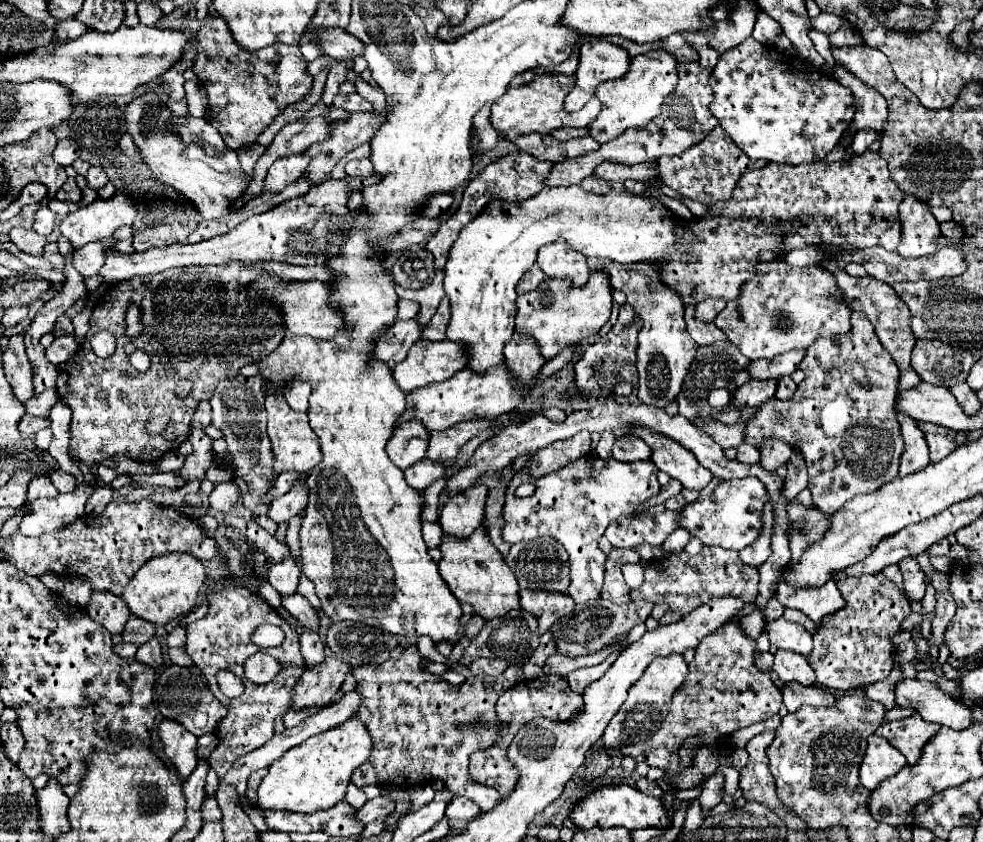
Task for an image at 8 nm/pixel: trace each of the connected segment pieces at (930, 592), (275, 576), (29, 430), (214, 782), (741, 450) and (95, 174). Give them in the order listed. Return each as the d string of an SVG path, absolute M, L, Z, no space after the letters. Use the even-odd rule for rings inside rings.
M927 584L926 592L922 602L923 608L920 611L920 614L925 615L935 610L935 605L936 605L935 594L936 591L935 588L932 586L932 584Z
M290 556L290 562L278 562L278 566L270 566L268 570L268 582L276 588L280 596L290 596L296 592L300 580L300 568L296 566L294 558Z
M24 414L22 420L18 422L18 430L22 436L34 436L40 428L50 426L50 422L42 422L42 418L34 418L30 414Z
M209 768L206 777L205 794L207 798L215 797L218 789L218 776L213 768Z
M742 442L738 446L736 460L744 462L744 464L756 464L756 462L760 462L760 450L756 446L750 446L748 442Z
M90 168L86 174L86 186L92 190L100 190L104 186L104 172L102 168Z

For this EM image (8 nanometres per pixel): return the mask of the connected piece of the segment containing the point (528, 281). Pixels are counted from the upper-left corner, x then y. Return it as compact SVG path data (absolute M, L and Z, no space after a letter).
M534 264L534 266L520 278L520 282L518 282L518 286L516 286L516 292L518 292L518 294L530 292L530 290L534 290L542 280L544 280L544 272L540 270L538 264Z

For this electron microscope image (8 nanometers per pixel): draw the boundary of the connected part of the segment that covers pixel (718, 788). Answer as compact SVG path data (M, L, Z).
M714 774L702 784L702 794L698 798L702 804L702 810L708 814L716 804L722 802L722 796L724 796L724 778Z

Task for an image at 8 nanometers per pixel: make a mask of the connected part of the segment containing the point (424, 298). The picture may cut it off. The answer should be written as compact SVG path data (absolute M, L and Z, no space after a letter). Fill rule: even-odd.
M438 272L438 274L434 276L434 280L432 280L426 288L420 288L420 290L406 290L406 288L402 288L402 286L396 284L396 292L398 292L400 298L408 298L408 300L420 302L420 312L416 314L418 320L420 320L420 324L422 324L420 328L424 328L424 326L430 322L432 314L434 314L436 308L438 308L438 302L444 298L442 276L444 276L444 274Z

